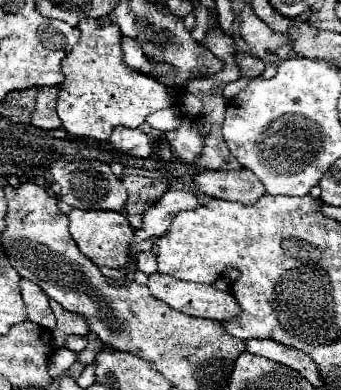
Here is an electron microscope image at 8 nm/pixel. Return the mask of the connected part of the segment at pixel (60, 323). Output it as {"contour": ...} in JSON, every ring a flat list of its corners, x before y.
{"contour":[[51,299,49,303,51,303,51,309,53,309,55,319,57,319,55,329,51,331,51,333,53,333,53,347,55,347,55,349,65,347,65,339,67,339,69,335,81,335,81,337,87,337,87,335,89,335,89,325,85,323,85,317,63,309,63,307,61,307,57,301,53,301,53,299]]}

